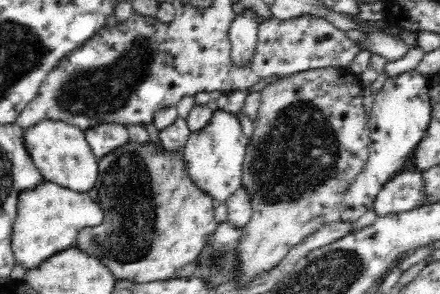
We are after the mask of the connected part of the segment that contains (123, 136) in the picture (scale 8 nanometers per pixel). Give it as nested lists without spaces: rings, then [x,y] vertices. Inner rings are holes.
[[[103,123],[88,128],[84,133],[97,159],[102,159],[131,141],[127,127],[121,124]]]

